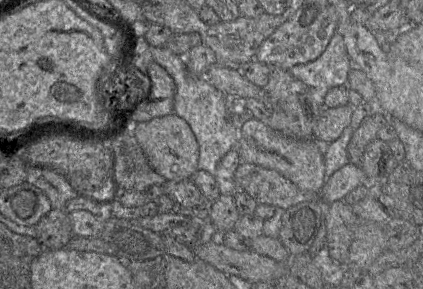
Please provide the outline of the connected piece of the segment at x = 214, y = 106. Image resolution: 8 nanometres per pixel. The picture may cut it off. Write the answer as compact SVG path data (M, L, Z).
M151 47L153 61L163 67L175 82L173 113L185 120L199 145L198 169L215 177L217 165L224 155L237 147L239 130L231 122L230 98L216 89L206 77L188 73L184 56L178 56L166 47Z

